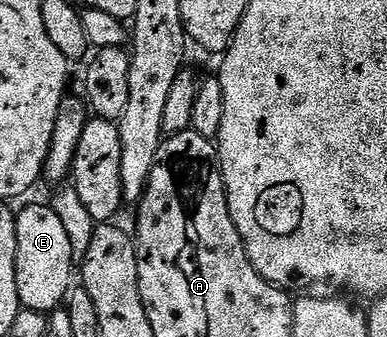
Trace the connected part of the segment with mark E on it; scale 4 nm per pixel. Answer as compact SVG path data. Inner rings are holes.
M30 203L21 212L17 212L16 225L16 289L18 302L27 311L45 311L53 313L63 306L76 279L76 265L72 261L72 244L68 242L68 233L60 217L56 217L53 206L42 203Z

